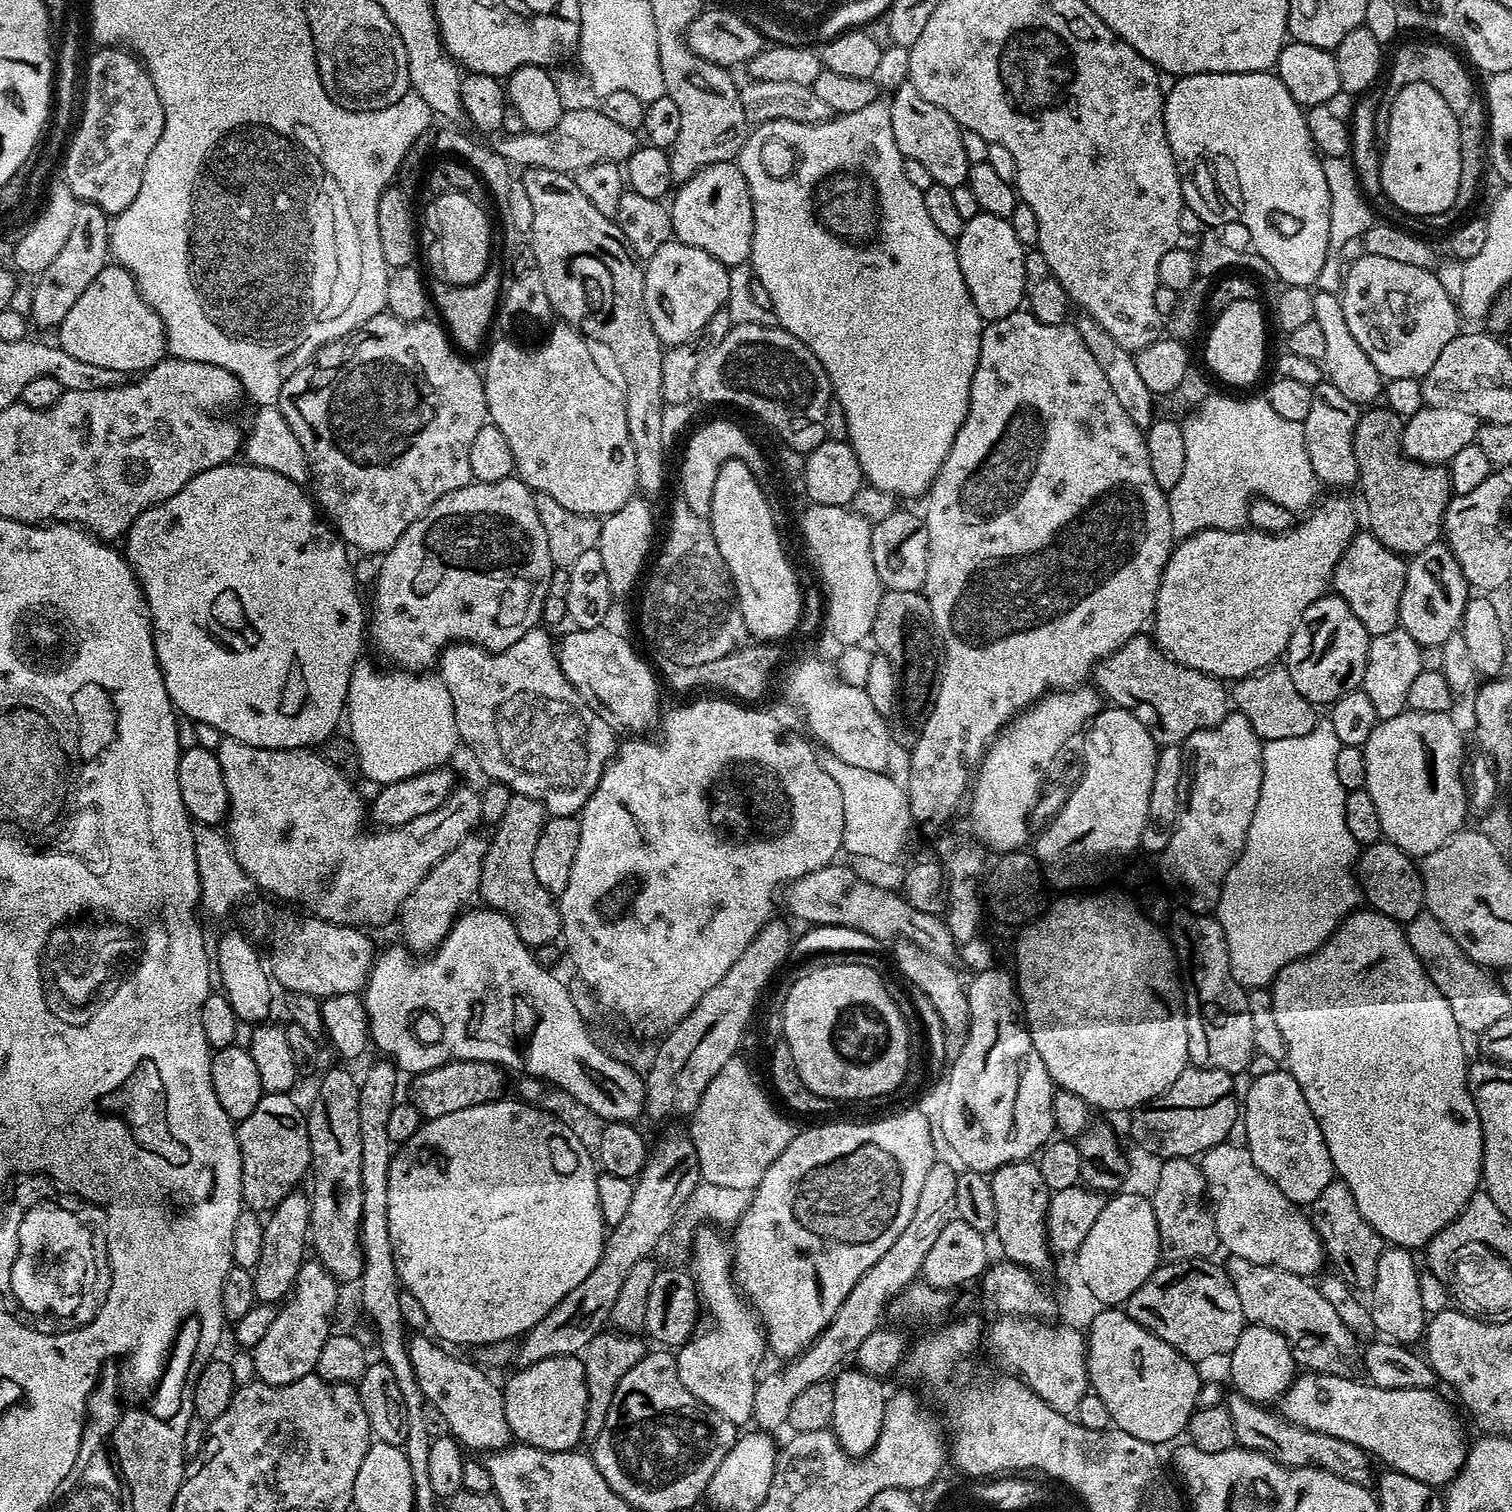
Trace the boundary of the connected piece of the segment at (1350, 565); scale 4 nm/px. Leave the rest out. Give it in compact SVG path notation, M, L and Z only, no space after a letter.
M1360 530L1346 546L1332 575L1330 588L1335 595L1343 598L1350 610L1354 610L1358 622L1366 626L1369 637L1374 637L1387 634L1399 625L1402 586L1406 586L1407 581L1405 557L1387 549L1368 530Z

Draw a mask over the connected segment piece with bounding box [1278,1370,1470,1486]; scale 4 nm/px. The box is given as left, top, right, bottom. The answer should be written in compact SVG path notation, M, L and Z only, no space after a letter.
M1301 1371L1279 1399L1279 1415L1298 1426L1306 1426L1306 1430L1318 1430L1322 1434L1342 1438L1342 1442L1354 1442L1354 1446L1367 1452L1379 1463L1381 1460L1385 1469L1418 1478L1418 1482L1433 1486L1451 1484L1452 1479L1462 1470L1470 1447L1469 1437L1464 1437L1464 1424L1458 1417L1452 1416L1451 1406L1432 1388L1390 1390L1379 1388L1371 1382L1359 1384L1358 1381L1359 1379L1347 1376L1327 1376L1321 1372Z

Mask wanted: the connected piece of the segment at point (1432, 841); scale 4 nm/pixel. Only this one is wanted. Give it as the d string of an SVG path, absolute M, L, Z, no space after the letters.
M1406 710L1402 714L1398 714L1389 720L1382 720L1376 723L1372 736L1366 738L1366 742L1362 745L1364 750L1364 757L1366 758L1366 782L1364 788L1370 794L1370 798L1374 798L1374 807L1378 809L1378 822L1382 822L1381 837L1387 843L1398 846L1404 851L1407 856L1413 858L1423 858L1428 856L1434 850L1438 850L1444 843L1457 832L1465 827L1464 815L1469 815L1469 789L1466 787L1466 776L1460 771L1465 771L1466 762L1464 766L1464 736L1460 733L1458 725L1452 721L1453 717L1449 713L1442 714L1422 714L1421 712L1413 712Z

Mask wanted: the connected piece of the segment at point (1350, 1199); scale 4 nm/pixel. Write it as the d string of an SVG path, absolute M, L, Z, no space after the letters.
M1334 1178L1318 1198L1310 1206L1310 1219L1314 1230L1320 1235L1320 1245L1329 1265L1333 1264L1335 1275L1343 1278L1353 1289L1371 1289L1374 1282L1374 1270L1378 1270L1378 1258L1383 1254L1386 1241L1379 1236L1362 1218L1362 1210L1358 1210L1358 1202L1354 1202L1354 1194L1344 1185L1344 1181Z

